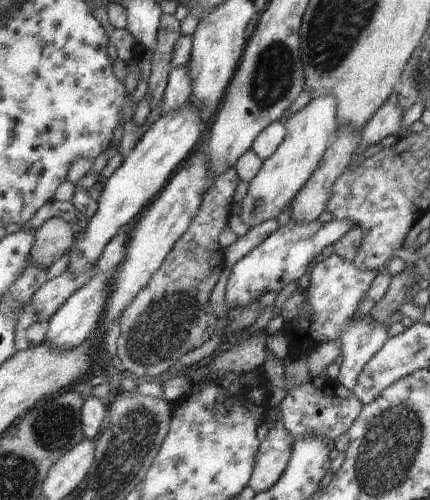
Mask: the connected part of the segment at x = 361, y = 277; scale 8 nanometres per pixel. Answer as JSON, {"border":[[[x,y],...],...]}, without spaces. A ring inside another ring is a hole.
{"border":[[[334,254],[324,261],[320,261],[309,274],[309,284],[306,292],[306,303],[299,312],[298,317],[290,322],[290,327],[284,328],[289,341],[288,355],[292,358],[308,355],[312,348],[319,348],[321,343],[338,341],[343,362],[340,365],[336,383],[353,390],[357,384],[357,377],[362,368],[380,351],[380,348],[389,339],[388,325],[376,322],[369,314],[352,321],[356,315],[357,305],[365,298],[367,289],[377,276],[377,271],[358,269],[352,262],[346,261],[338,254]]]}

